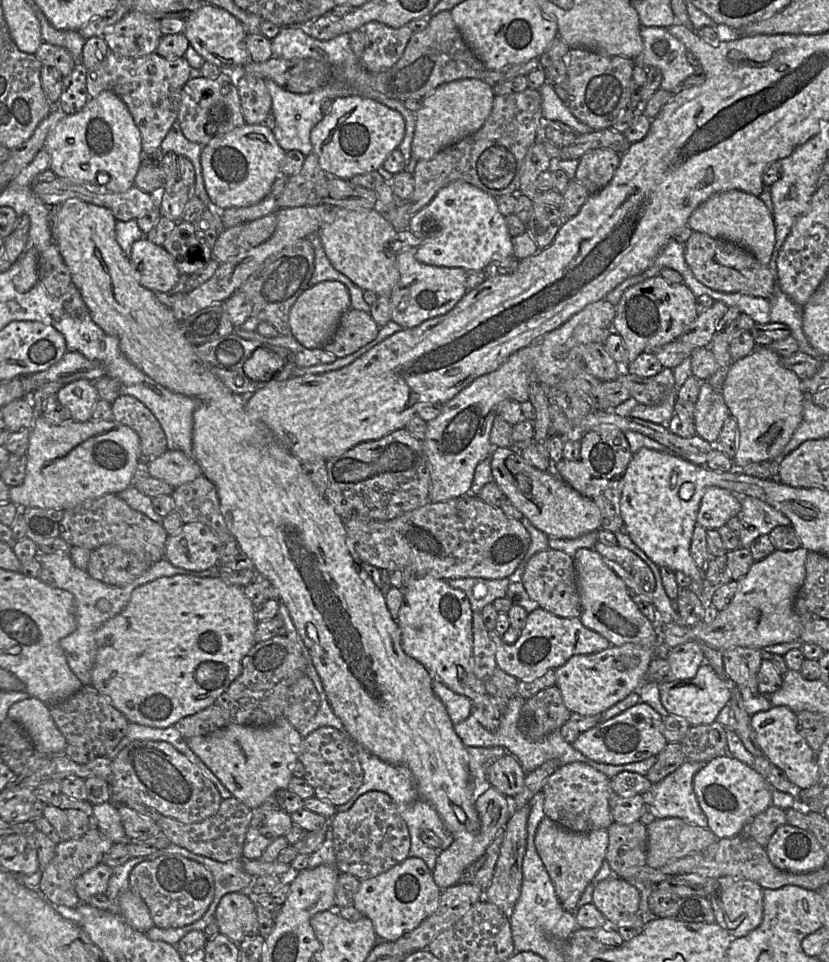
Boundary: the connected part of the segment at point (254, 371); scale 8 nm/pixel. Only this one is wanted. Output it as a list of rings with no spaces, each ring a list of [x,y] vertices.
[[[258,347],[243,364],[246,377],[255,382],[267,382],[284,366],[284,360],[266,347]]]

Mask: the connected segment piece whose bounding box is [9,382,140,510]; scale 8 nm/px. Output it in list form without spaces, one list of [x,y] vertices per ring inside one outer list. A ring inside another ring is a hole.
[[[51,382],[30,396],[35,421],[26,451],[26,474],[22,484],[9,489],[9,501],[16,506],[68,510],[86,500],[118,494],[132,484],[140,441],[133,429],[114,420],[53,425],[44,418],[43,401],[64,385]]]

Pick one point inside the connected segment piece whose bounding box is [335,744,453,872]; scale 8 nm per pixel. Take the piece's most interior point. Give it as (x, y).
(397, 781)

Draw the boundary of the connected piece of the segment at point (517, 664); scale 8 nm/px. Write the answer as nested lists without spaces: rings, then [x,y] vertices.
[[[540,607],[528,614],[526,624],[514,644],[506,644],[495,629],[489,631],[489,635],[495,646],[497,666],[519,681],[529,681],[548,670],[555,670],[575,655],[592,654],[611,646],[605,637],[586,628],[579,617],[562,618]]]

